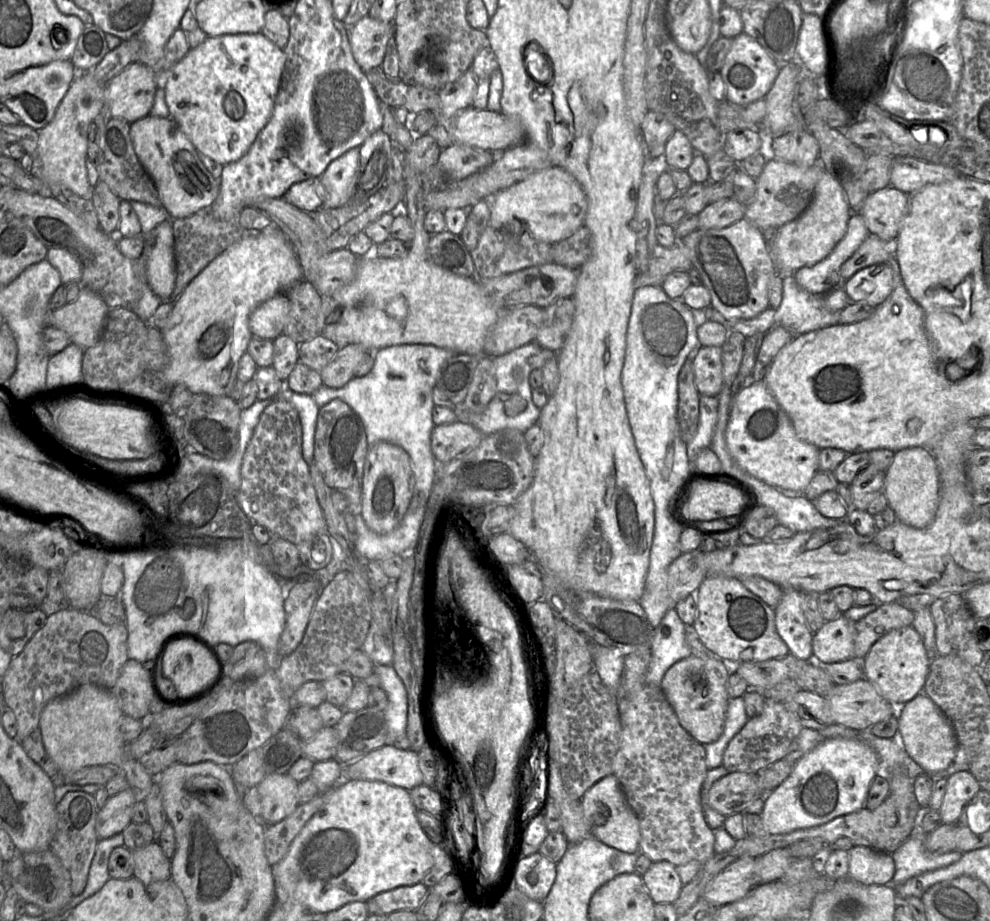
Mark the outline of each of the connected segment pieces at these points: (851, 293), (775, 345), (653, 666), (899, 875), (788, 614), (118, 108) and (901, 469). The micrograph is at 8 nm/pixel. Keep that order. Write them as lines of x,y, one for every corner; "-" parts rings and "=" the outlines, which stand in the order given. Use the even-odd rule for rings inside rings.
878,263
856,272
843,286
851,302
864,302
874,307
884,302
894,290
894,270
888,263
=
775,325
766,333
752,372
745,378
745,387
757,381
763,381
778,352
793,338
794,335
791,332
779,325
=
670,608
654,629
647,683
660,686
665,672
674,663
692,655
686,641
686,630
687,626
680,620
676,610
=
917,826
915,832
891,854
895,873
889,885
896,887
912,877
946,867
961,858
963,853
955,850
944,854
928,852
925,847
926,836
=
783,589
780,602
774,608
775,626
790,654
805,661
814,661
813,633
807,625
803,612
803,602
807,594
798,590
=
133,62
106,86
106,111
110,117
132,123
150,114
157,88
155,72
144,63
=
923,447
905,448
896,452
886,471
884,492
897,521
917,529
928,527
934,521
940,500
939,470
932,453

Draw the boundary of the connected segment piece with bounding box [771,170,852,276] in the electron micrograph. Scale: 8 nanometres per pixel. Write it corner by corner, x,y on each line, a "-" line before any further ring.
824,170
806,210
795,220
778,228
772,239
772,253
777,266
787,274
783,276
794,276
797,270
826,258
844,237
851,216
851,208
842,186

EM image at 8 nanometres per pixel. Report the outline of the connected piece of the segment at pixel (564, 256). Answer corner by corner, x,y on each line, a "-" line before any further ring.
581,226
570,237
553,244
552,262
578,270
591,255
591,232

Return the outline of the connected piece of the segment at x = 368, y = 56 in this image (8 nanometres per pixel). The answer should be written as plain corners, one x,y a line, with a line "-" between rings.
369,15
349,27
352,55
364,72
381,67
393,36
394,21
386,23

